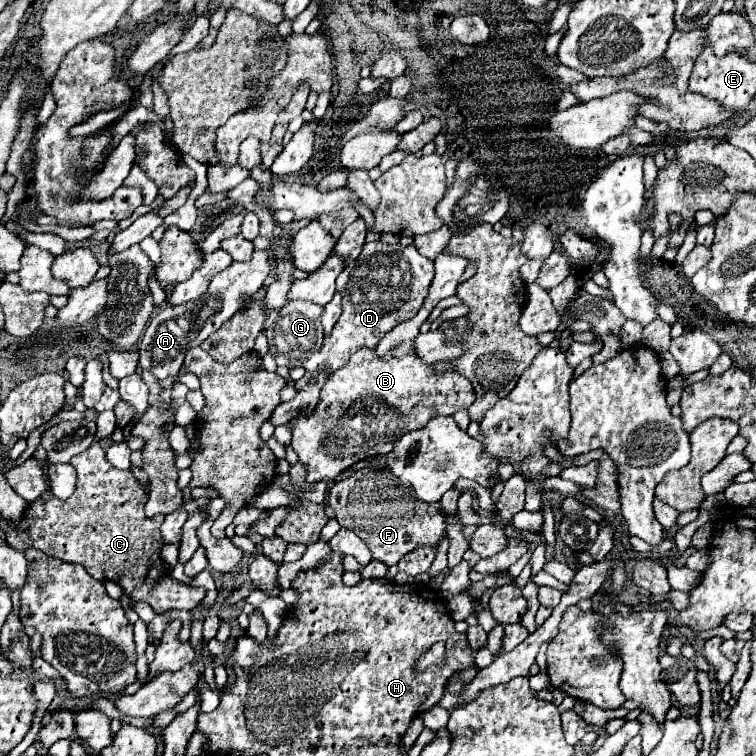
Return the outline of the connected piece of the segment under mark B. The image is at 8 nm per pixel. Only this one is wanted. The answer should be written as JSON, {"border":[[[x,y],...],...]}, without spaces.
{"border":[[[405,340],[397,348],[387,350],[387,354],[377,358],[375,348],[357,350],[349,362],[333,372],[319,394],[319,404],[309,416],[297,416],[289,422],[293,442],[291,448],[297,452],[299,462],[307,470],[307,482],[329,480],[335,482],[339,476],[359,460],[389,454],[393,450],[395,440],[401,434],[423,428],[435,416],[453,416],[461,408],[469,408],[475,400],[475,390],[471,382],[455,370],[447,370],[443,374],[435,372],[435,366],[423,364],[419,356],[415,356],[413,340]]]}

